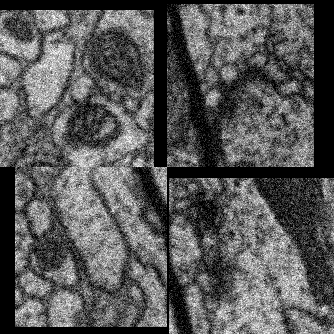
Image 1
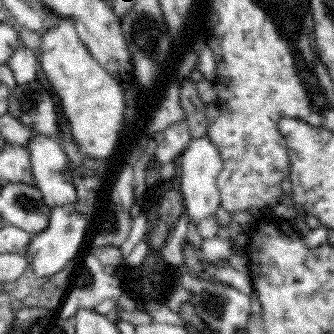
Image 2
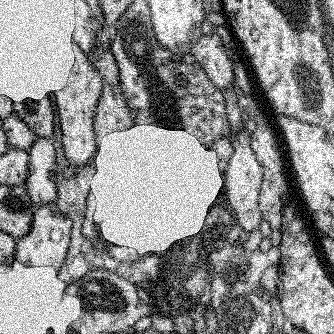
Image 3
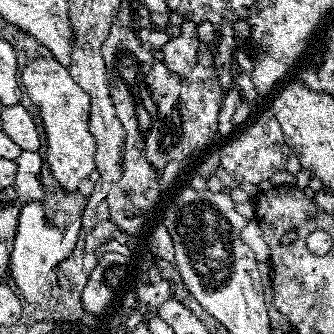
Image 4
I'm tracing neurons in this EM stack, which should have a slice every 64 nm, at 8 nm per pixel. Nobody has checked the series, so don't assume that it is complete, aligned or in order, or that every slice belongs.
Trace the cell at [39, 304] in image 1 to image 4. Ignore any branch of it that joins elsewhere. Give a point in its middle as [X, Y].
[0, 174]

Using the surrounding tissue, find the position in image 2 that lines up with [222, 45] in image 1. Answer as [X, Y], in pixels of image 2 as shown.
[233, 193]

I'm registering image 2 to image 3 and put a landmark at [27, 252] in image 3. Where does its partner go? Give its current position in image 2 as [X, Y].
[36, 244]

